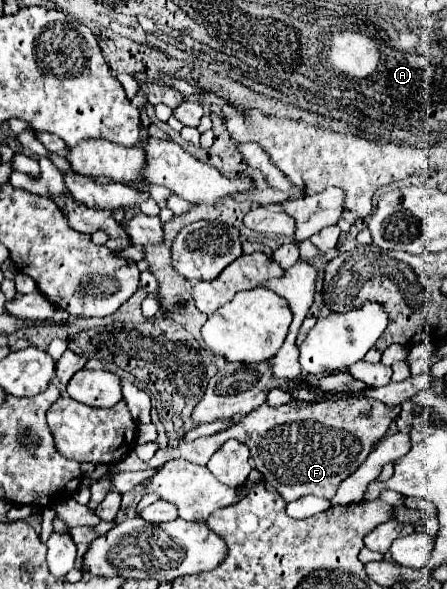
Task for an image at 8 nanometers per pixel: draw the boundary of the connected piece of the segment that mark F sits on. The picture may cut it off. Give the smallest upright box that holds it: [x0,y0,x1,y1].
[115,398,399,502]

